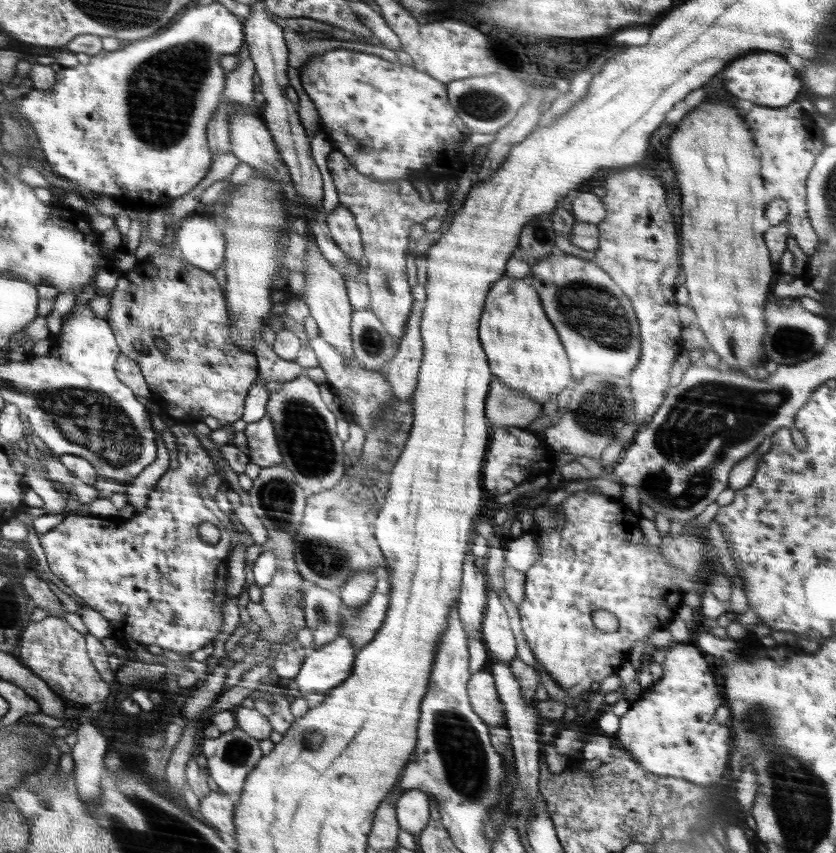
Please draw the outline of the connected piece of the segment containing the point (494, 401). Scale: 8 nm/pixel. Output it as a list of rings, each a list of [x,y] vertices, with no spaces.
[[[496,380],[491,385],[486,414],[488,420],[491,420],[492,430],[504,427],[527,428],[542,414],[542,405]]]

